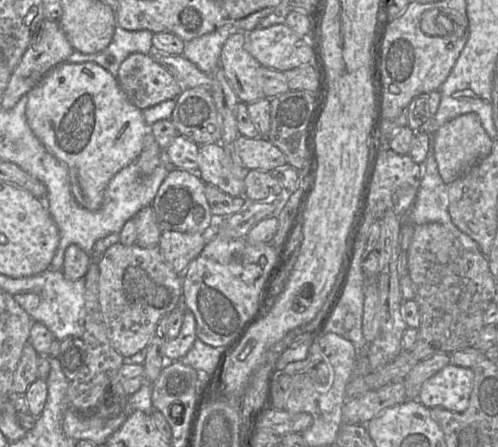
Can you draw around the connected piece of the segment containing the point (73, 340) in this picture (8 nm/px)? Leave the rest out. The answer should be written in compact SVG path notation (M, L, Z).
M69 336L61 342L54 340L48 358L51 357L56 357L59 360L65 377L71 381L84 364L84 342L81 338L73 336Z

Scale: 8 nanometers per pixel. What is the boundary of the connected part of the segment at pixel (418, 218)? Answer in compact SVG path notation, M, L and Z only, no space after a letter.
M433 135L430 136L430 150L425 160L425 171L416 196L416 200L408 214L415 226L437 222L454 234L464 248L480 250L478 244L468 235L461 232L452 222L448 211L449 197L445 183L439 174L438 165L433 152Z

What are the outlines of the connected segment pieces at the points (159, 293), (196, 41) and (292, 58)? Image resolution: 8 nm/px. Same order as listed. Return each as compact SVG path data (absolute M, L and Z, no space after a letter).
M121 242L105 251L98 267L98 300L107 337L117 353L130 358L147 347L159 321L182 300L182 276L169 266L158 246L143 248Z
M223 22L217 29L185 42L182 55L197 68L213 75L220 67L220 54L227 38L240 31L229 22Z
M276 24L266 28L255 28L247 33L247 50L263 67L271 68L276 71L285 72L294 68L310 65L313 63L312 51L313 34L308 37L301 37L286 24Z

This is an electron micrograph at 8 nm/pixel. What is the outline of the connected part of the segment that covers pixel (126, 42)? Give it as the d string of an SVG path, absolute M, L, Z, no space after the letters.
M117 25L110 44L102 51L84 54L74 51L67 59L70 63L94 62L117 79L118 69L124 59L132 53L150 54L152 37L149 30L129 31Z

